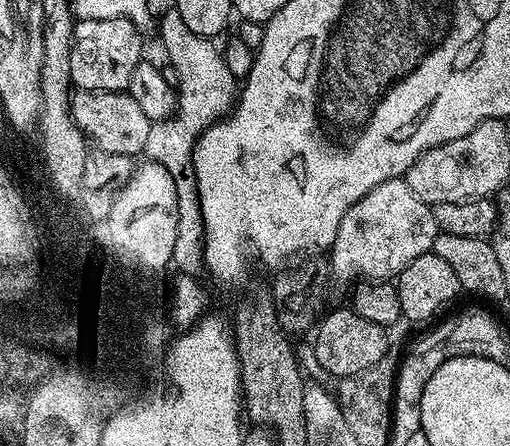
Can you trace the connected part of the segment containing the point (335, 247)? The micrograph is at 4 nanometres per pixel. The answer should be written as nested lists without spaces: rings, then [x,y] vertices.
[[[395,177],[386,183],[378,183],[350,211],[346,211],[344,218],[340,220],[338,235],[334,239],[330,256],[332,256],[332,273],[340,281],[352,281],[357,279],[392,279],[399,275],[418,255],[426,255],[432,252],[432,244],[438,232],[436,220],[432,214],[433,206],[428,205],[414,191],[410,191],[407,180]]]

